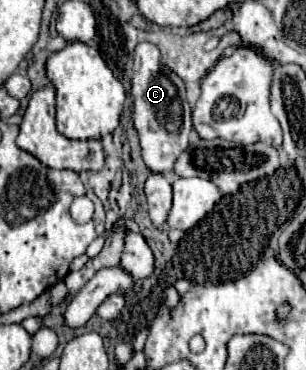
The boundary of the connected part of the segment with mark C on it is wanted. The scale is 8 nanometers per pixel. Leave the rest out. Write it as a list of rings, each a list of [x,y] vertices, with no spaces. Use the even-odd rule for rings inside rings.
[[[140,43],[134,51],[134,125],[142,143],[142,157],[150,171],[170,173],[174,161],[188,147],[188,135],[192,129],[190,105],[186,101],[186,87],[182,79],[166,69],[160,61],[160,51],[152,43]]]

